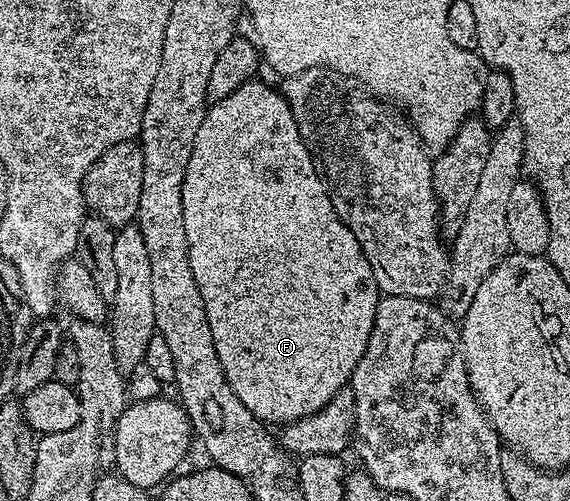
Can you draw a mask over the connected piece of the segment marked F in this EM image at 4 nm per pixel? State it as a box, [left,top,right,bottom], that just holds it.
[181,78,381,426]

